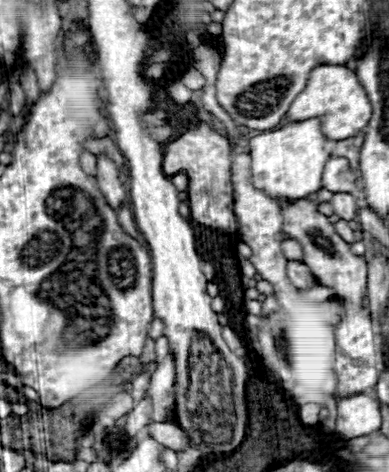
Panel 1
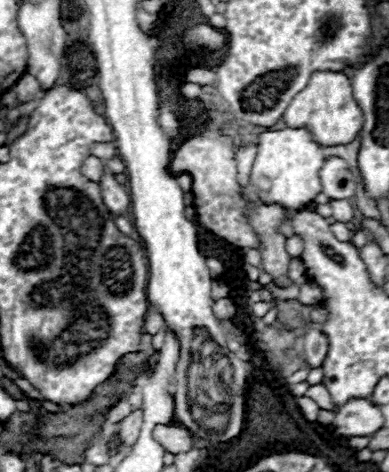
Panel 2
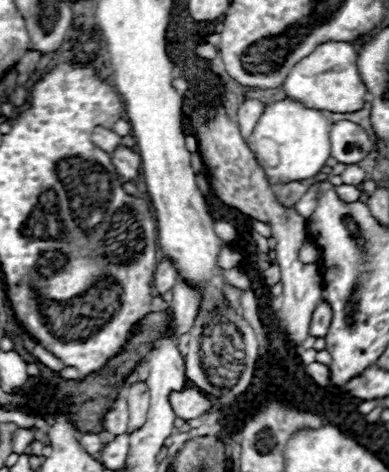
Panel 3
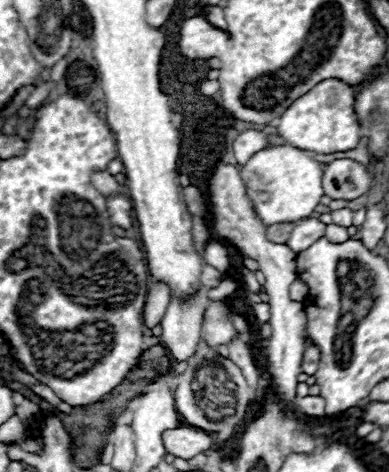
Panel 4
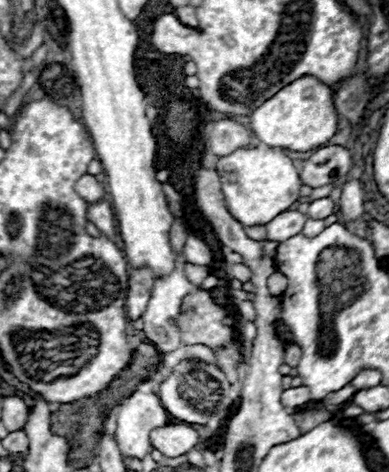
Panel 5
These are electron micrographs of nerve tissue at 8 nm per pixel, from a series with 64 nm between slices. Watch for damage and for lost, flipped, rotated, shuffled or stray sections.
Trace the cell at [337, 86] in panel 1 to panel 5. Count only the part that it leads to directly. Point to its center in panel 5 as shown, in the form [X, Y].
[301, 117]

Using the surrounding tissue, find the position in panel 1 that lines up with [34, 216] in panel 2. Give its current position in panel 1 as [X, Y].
[39, 220]

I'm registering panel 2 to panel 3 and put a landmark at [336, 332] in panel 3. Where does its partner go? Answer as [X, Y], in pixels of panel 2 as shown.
[329, 367]

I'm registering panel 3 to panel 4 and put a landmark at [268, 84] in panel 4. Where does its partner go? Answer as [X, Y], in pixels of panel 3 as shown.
[269, 47]

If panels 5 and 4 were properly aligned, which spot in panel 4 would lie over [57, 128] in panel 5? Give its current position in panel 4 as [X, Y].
[81, 127]

